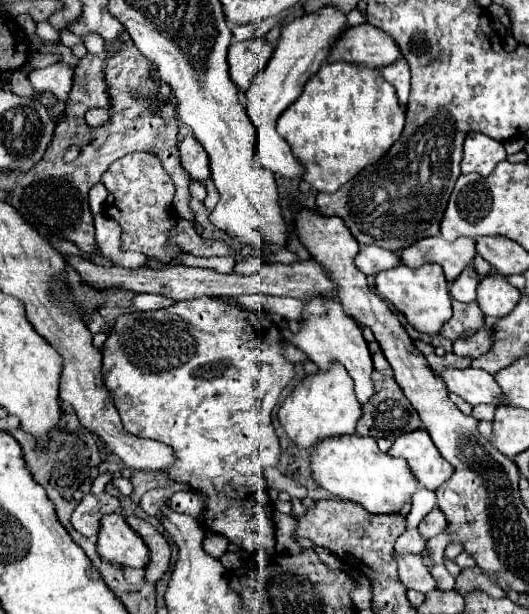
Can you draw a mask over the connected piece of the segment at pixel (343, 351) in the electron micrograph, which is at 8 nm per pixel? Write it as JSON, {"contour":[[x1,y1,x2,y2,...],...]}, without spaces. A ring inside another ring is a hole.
{"contour":[[320,296,304,300,304,310,302,310,298,324,300,324,300,332,294,336,292,342,304,354,308,354,316,362,316,366,322,370,326,370,334,360,338,360,354,380,354,392,356,392,358,402,366,404,368,398,374,394,374,386,370,380,374,366,372,366,372,356,370,356,368,344,362,336,360,324,354,322,352,316,346,316,346,312,338,300,320,298]]}

